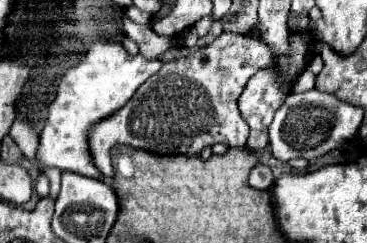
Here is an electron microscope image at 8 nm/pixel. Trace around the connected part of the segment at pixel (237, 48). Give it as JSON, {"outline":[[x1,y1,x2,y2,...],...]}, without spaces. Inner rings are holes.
{"outline":[[221,33,213,43,191,51,181,61,165,63,159,73,149,77,119,111,105,117,103,121,93,123,89,129,89,153,95,167,103,177,111,177,111,157,109,151,113,145,123,143,151,153,187,153,197,155,205,145,225,143,229,147,245,147,249,137,249,125,243,121,237,109,237,99,245,89,247,81,261,69,275,69,281,79,281,87,289,91,299,75,309,65,315,55,315,37,313,33,291,33,289,37,289,55,279,55,273,63,273,49,261,39,251,35],[295,59,303,59,301,65,295,65],[205,113,209,117,209,127,205,127]]}

